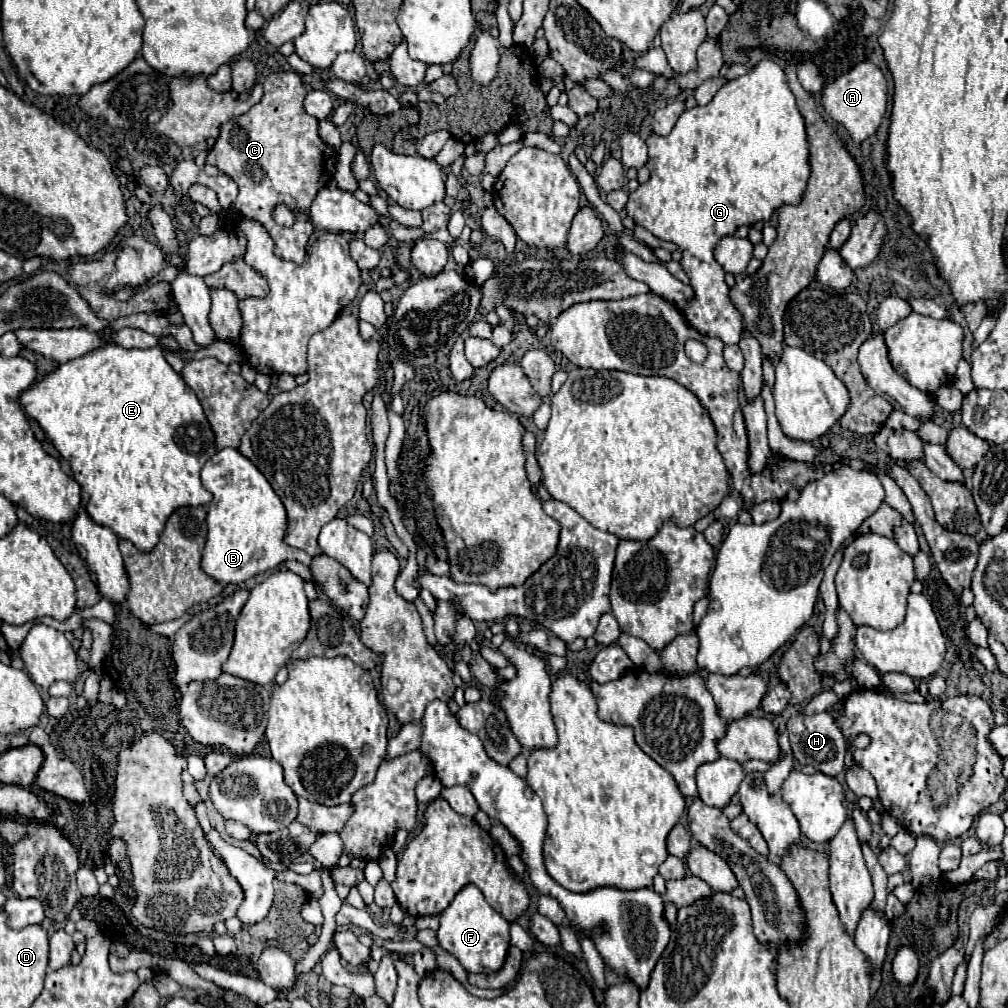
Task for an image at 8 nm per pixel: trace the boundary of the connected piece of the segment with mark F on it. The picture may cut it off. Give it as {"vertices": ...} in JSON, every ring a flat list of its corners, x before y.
{"vertices":[[467,883,451,901,451,905,439,915,439,931,437,931,437,939,439,945,443,949,447,949,449,953,453,953,461,965,469,971,469,973,491,973,491,971,499,971,499,967,503,967,503,959,507,957,507,947,509,947,509,923,507,919,503,919,483,897,481,889,473,883]]}

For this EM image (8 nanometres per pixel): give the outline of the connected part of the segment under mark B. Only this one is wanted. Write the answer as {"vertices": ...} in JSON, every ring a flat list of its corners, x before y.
{"vertices":[[221,449,215,453,201,471,201,483,213,493,213,501,209,503,207,511,209,533,201,561,201,567,207,575,221,585,241,585,287,560,296,560,309,566,310,555,283,541,287,513,281,499,263,473,237,449]]}

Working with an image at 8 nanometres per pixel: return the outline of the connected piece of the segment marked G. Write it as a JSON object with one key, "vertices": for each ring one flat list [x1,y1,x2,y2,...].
{"vertices":[[761,59,745,75,727,81,707,105,683,111,667,137,649,135,647,147,651,179,639,185,637,191,629,193,627,211,655,237,679,245,679,251,683,253,681,265,695,291,695,299,691,299,685,309,689,323,699,333,717,337,725,345,739,343,743,333,743,315,729,299,725,271,715,261,713,251,723,237,735,235,737,227,769,221,773,211,781,205,799,205,811,175,805,119,797,109,785,71,775,61]]}

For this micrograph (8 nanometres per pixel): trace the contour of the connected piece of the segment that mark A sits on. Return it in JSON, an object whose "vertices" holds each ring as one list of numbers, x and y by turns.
{"vertices":[[861,61,849,73,839,77,837,81,825,85,821,101,825,105,825,111,849,131,853,141,859,143,859,141,865,141,867,137,871,137,885,117,887,79,877,65,873,65,871,61]]}

